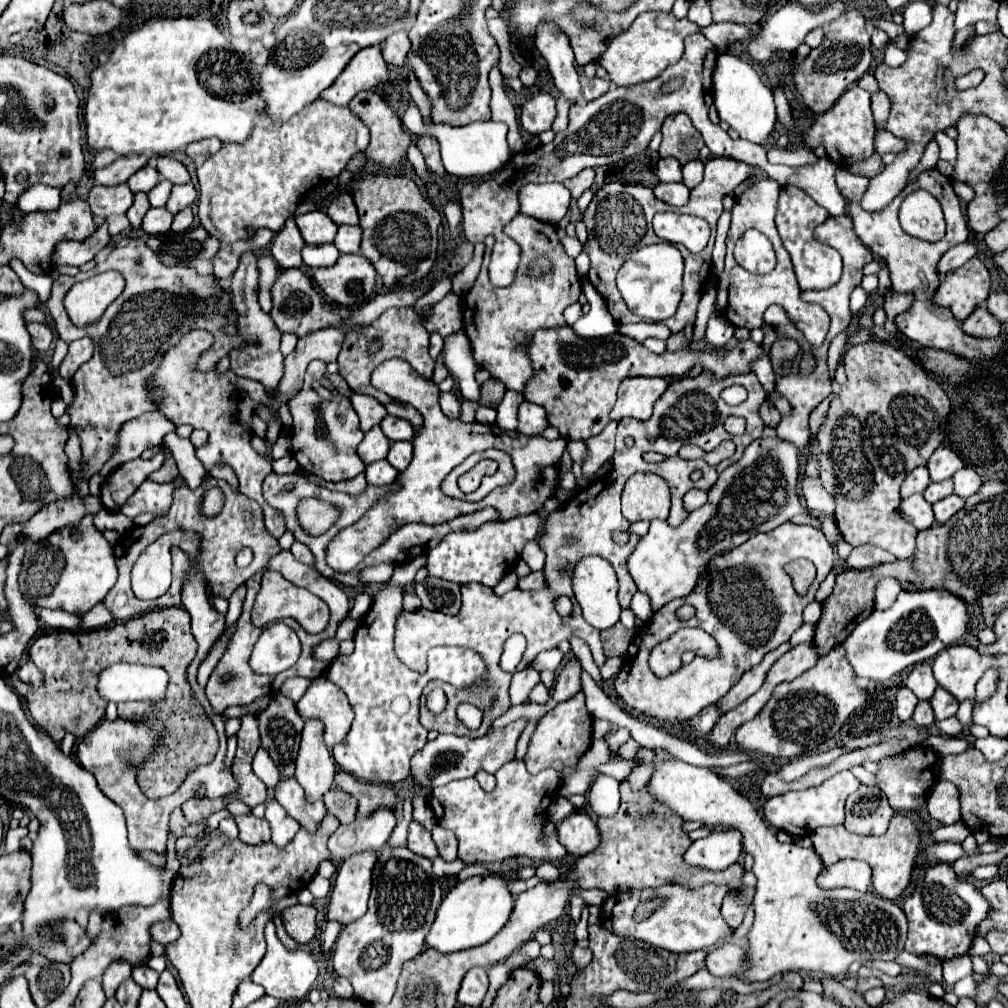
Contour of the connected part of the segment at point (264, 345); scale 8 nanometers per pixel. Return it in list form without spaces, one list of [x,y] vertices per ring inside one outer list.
[[[244,253],[240,257],[240,265],[232,277],[232,293],[234,293],[234,305],[240,313],[238,323],[242,329],[242,335],[246,337],[246,345],[242,349],[234,349],[230,353],[230,367],[236,375],[256,379],[264,383],[268,389],[274,389],[278,381],[284,375],[284,357],[280,353],[280,331],[276,329],[272,317],[264,313],[258,305],[258,269],[256,269],[256,255]]]

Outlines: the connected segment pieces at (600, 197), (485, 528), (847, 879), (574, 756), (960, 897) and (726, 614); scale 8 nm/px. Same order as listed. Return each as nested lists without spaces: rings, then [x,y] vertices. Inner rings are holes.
[[[606,183],[602,189],[598,189],[584,211],[582,221],[586,223],[590,231],[590,241],[588,241],[588,255],[590,255],[590,273],[588,279],[596,287],[596,291],[606,299],[608,311],[614,317],[616,323],[628,325],[642,321],[636,315],[632,315],[616,287],[616,273],[630,257],[634,249],[640,249],[644,245],[656,243],[654,231],[652,231],[652,217],[658,211],[672,211],[668,203],[662,203],[656,199],[650,187],[644,185],[622,185],[622,183]]]
[[[530,513],[530,515],[514,517],[510,521],[490,521],[474,531],[450,533],[440,541],[438,547],[434,547],[428,553],[428,563],[426,563],[428,575],[448,579],[458,585],[476,581],[486,587],[494,587],[520,557],[526,541],[538,539],[540,525],[542,525],[542,517],[538,513]]]
[[[842,859],[836,865],[824,867],[816,879],[820,889],[834,889],[834,887],[850,887],[856,891],[866,893],[872,881],[872,869],[864,861],[856,859]]]
[[[578,693],[576,697],[572,697],[570,701],[558,703],[554,709],[550,709],[538,723],[530,745],[528,745],[528,753],[524,757],[526,769],[536,775],[542,769],[556,769],[562,771],[564,767],[576,765],[578,759],[586,753],[586,749],[590,747],[592,741],[592,717],[586,711],[584,705],[584,693]]]
[[[946,863],[934,865],[926,871],[924,883],[902,905],[908,917],[908,939],[906,951],[912,955],[932,955],[942,961],[966,955],[970,951],[976,927],[988,917],[992,905],[972,883],[960,883],[960,877]]]
[[[782,523],[770,533],[756,533],[740,547],[710,561],[694,593],[690,597],[670,601],[664,605],[652,621],[634,637],[628,649],[628,675],[618,675],[614,681],[616,695],[634,711],[656,717],[664,723],[684,723],[692,719],[700,709],[714,705],[722,699],[742,677],[744,671],[758,665],[762,657],[786,643],[790,635],[802,625],[802,609],[814,601],[820,583],[826,579],[834,565],[834,549],[822,531],[810,525]],[[804,557],[816,565],[816,581],[806,595],[798,595],[792,587],[792,579],[784,573],[784,565]],[[684,603],[696,607],[696,617],[680,621],[676,609]],[[682,627],[700,627],[720,643],[720,659],[696,657],[670,677],[656,677],[648,667],[652,649],[668,639]]]

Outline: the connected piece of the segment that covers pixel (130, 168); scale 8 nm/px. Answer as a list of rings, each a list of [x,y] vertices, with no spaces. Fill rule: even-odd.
[[[132,155],[132,157],[118,157],[112,165],[96,169],[94,179],[98,185],[120,185],[126,183],[130,175],[134,175],[138,169],[142,169],[148,163],[146,155]]]

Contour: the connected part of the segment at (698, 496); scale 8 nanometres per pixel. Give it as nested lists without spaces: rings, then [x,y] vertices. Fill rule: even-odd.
[[[692,489],[684,495],[684,507],[688,511],[694,511],[698,507],[702,507],[706,503],[706,497],[708,497],[708,491],[702,491],[702,489]]]

